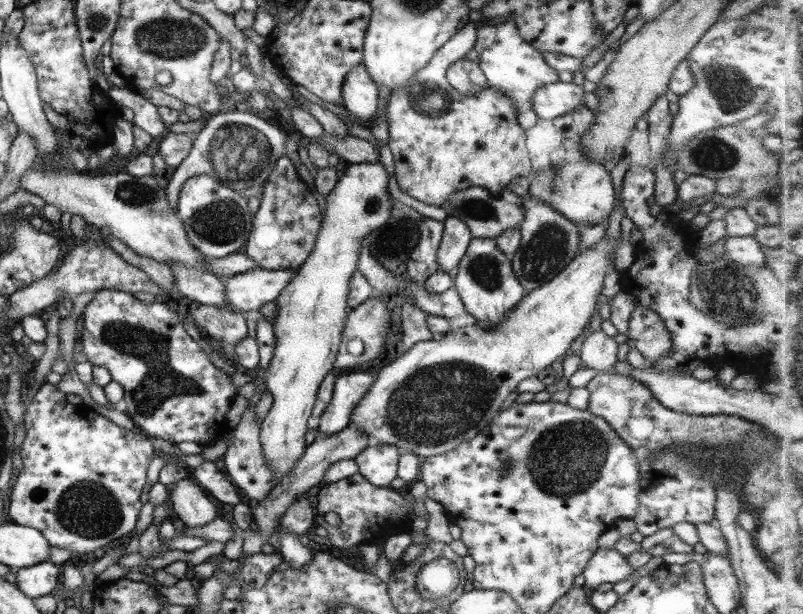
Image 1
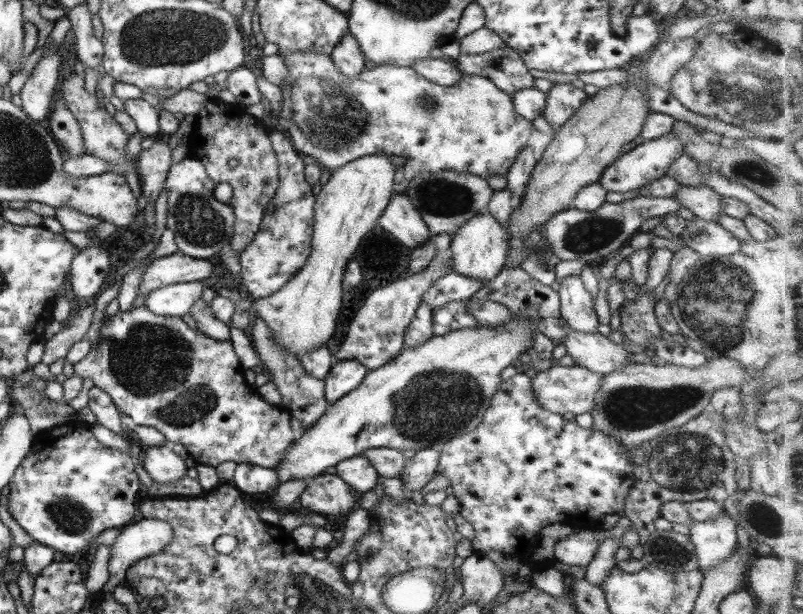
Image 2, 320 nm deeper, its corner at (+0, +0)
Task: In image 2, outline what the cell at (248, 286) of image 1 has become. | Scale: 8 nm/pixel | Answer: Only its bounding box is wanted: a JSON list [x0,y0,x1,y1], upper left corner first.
[143,281,207,318]

